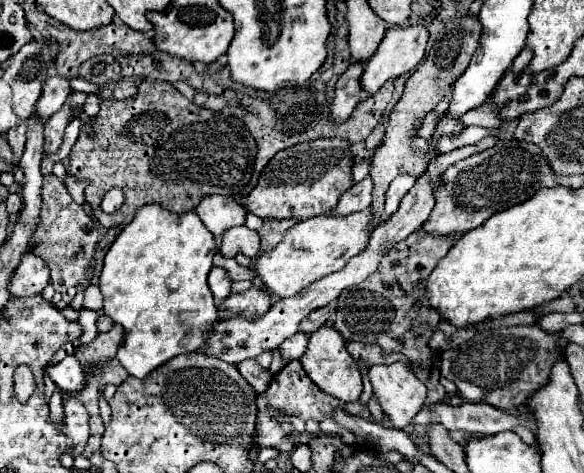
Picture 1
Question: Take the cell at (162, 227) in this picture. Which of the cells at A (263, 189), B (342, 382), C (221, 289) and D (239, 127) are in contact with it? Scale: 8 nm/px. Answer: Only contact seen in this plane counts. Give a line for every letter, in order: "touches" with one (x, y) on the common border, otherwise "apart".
A: apart
B: apart
C: touches (210, 287)
D: touches (160, 206)

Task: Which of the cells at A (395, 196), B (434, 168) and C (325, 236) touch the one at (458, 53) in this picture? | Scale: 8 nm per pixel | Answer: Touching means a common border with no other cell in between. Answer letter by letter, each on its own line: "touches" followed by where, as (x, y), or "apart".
A: touches (388, 187)
B: touches (427, 165)
C: touches (373, 216)

